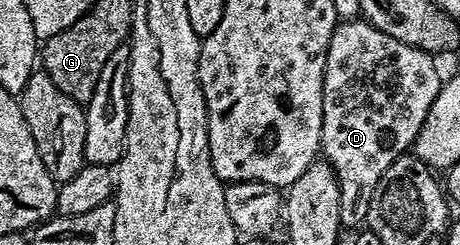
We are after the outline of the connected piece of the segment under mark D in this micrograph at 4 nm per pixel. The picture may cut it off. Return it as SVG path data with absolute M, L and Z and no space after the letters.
M350 18L334 27L324 70L320 152L326 163L332 166L338 179L340 222L343 229L357 229L365 225L370 199L384 170L388 170L395 158L403 155L418 137L428 110L432 102L436 102L436 94L444 83L443 77L438 77L434 60L431 53L408 46L400 42L400 38L392 38L376 30L376 26L372 26L364 18Z

